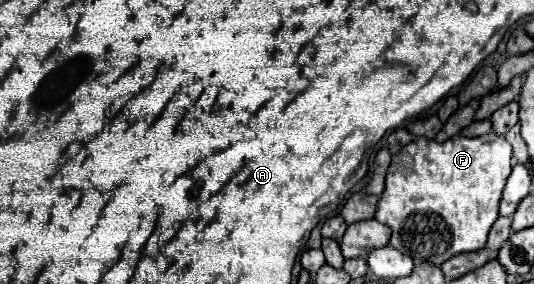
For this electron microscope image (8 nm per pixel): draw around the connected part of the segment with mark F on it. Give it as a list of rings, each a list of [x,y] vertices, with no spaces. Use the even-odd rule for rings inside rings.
[[[492,132],[478,138],[466,138],[456,134],[442,144],[430,138],[416,138],[392,156],[386,172],[386,188],[378,202],[376,220],[390,226],[390,244],[406,252],[414,262],[430,262],[440,266],[456,254],[474,252],[486,244],[486,236],[494,220],[498,218],[502,188],[512,170],[512,146],[506,142],[506,138]]]

